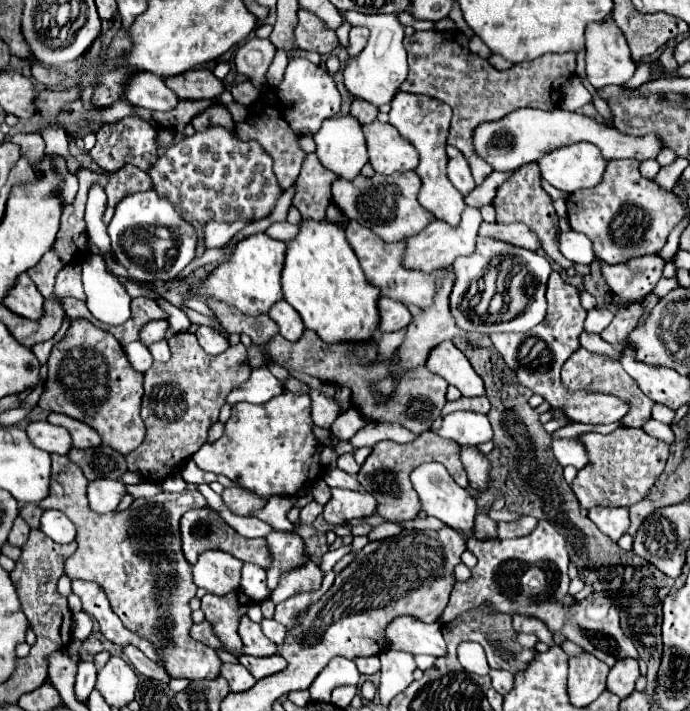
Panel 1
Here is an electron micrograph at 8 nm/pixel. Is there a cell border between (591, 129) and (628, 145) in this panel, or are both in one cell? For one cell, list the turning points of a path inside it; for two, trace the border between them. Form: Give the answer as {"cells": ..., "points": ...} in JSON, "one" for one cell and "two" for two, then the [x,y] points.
{"cells":"one","points":[[609,140]]}

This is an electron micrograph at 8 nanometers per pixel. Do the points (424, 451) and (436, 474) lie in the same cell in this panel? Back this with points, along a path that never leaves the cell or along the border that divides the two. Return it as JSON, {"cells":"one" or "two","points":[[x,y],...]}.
{"cells":"two","points":[[421,511],[417,492],[410,482],[411,471],[420,464],[433,461],[443,464],[449,470],[450,476],[460,486],[465,487]]}

